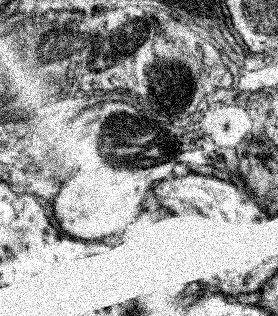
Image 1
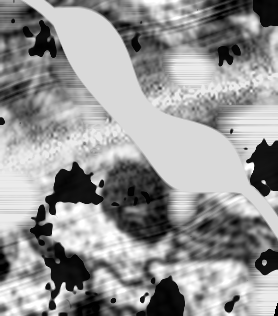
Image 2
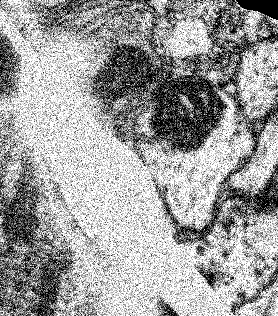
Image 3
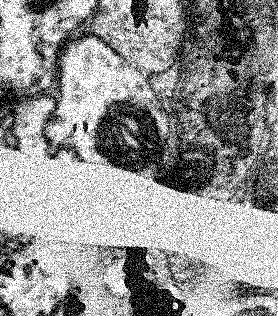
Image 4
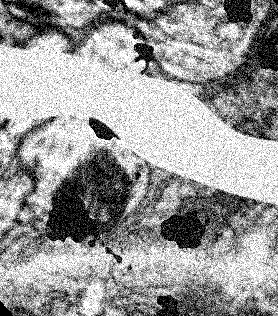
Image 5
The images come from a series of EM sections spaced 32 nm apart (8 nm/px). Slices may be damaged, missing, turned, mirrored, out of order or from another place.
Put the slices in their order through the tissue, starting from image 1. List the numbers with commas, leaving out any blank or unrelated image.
1, 3, 4, 2, 5

